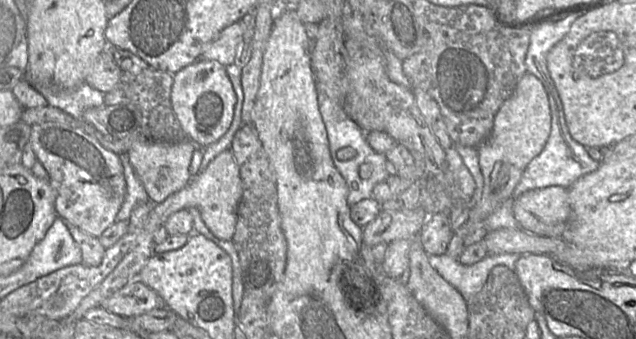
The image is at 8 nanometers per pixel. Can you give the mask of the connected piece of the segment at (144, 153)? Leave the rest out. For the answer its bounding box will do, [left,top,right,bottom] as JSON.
[128,140,197,204]

